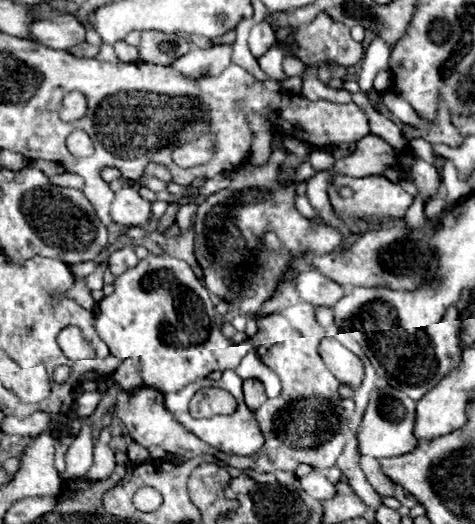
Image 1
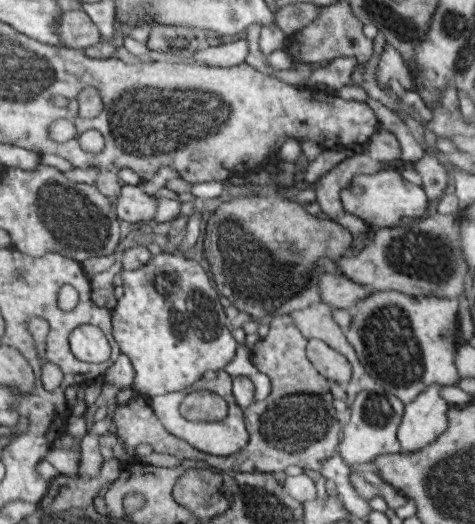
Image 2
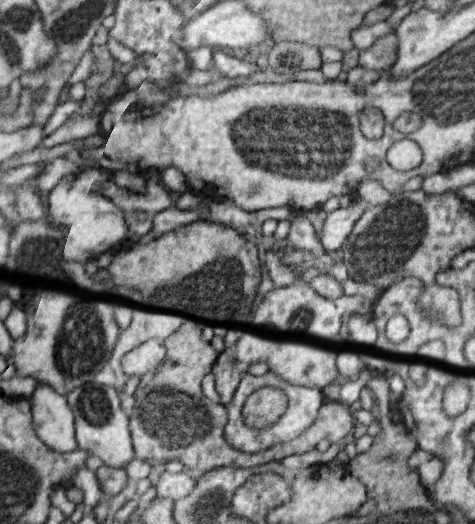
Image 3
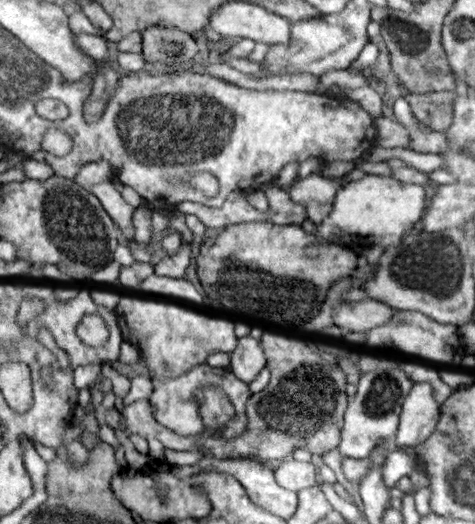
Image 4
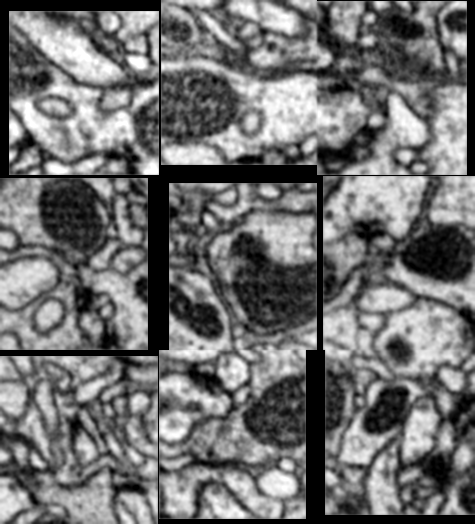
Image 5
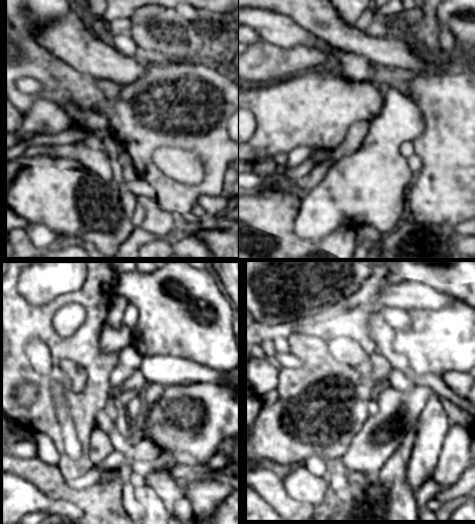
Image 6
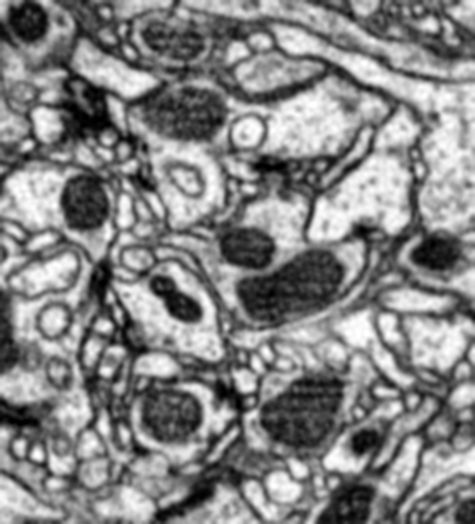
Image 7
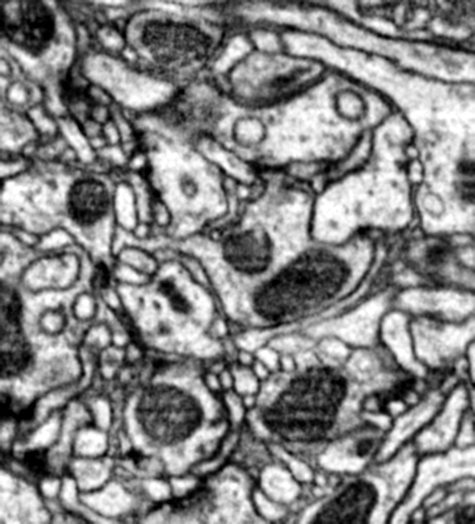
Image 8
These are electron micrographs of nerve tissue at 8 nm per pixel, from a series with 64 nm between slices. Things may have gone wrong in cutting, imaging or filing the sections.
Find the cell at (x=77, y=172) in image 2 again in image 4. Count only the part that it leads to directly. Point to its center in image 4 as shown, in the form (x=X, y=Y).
(x=103, y=171)

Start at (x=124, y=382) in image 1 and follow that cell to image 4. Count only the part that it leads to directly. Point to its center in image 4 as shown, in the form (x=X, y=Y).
(x=128, y=354)

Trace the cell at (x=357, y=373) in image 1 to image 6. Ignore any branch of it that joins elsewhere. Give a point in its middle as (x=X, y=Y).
(x=346, y=350)

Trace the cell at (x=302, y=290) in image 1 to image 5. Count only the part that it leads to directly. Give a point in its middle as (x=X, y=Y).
(x=385, y=299)

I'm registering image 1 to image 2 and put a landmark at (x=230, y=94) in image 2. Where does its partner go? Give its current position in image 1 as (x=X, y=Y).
(x=218, y=96)

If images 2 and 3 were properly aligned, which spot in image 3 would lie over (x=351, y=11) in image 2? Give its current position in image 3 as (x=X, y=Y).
(x=129, y=4)

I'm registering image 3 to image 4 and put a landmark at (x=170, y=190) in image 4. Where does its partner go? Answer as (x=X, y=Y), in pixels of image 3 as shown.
(x=291, y=199)

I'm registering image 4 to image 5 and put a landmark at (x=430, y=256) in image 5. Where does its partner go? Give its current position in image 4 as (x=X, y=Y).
(x=422, y=267)

